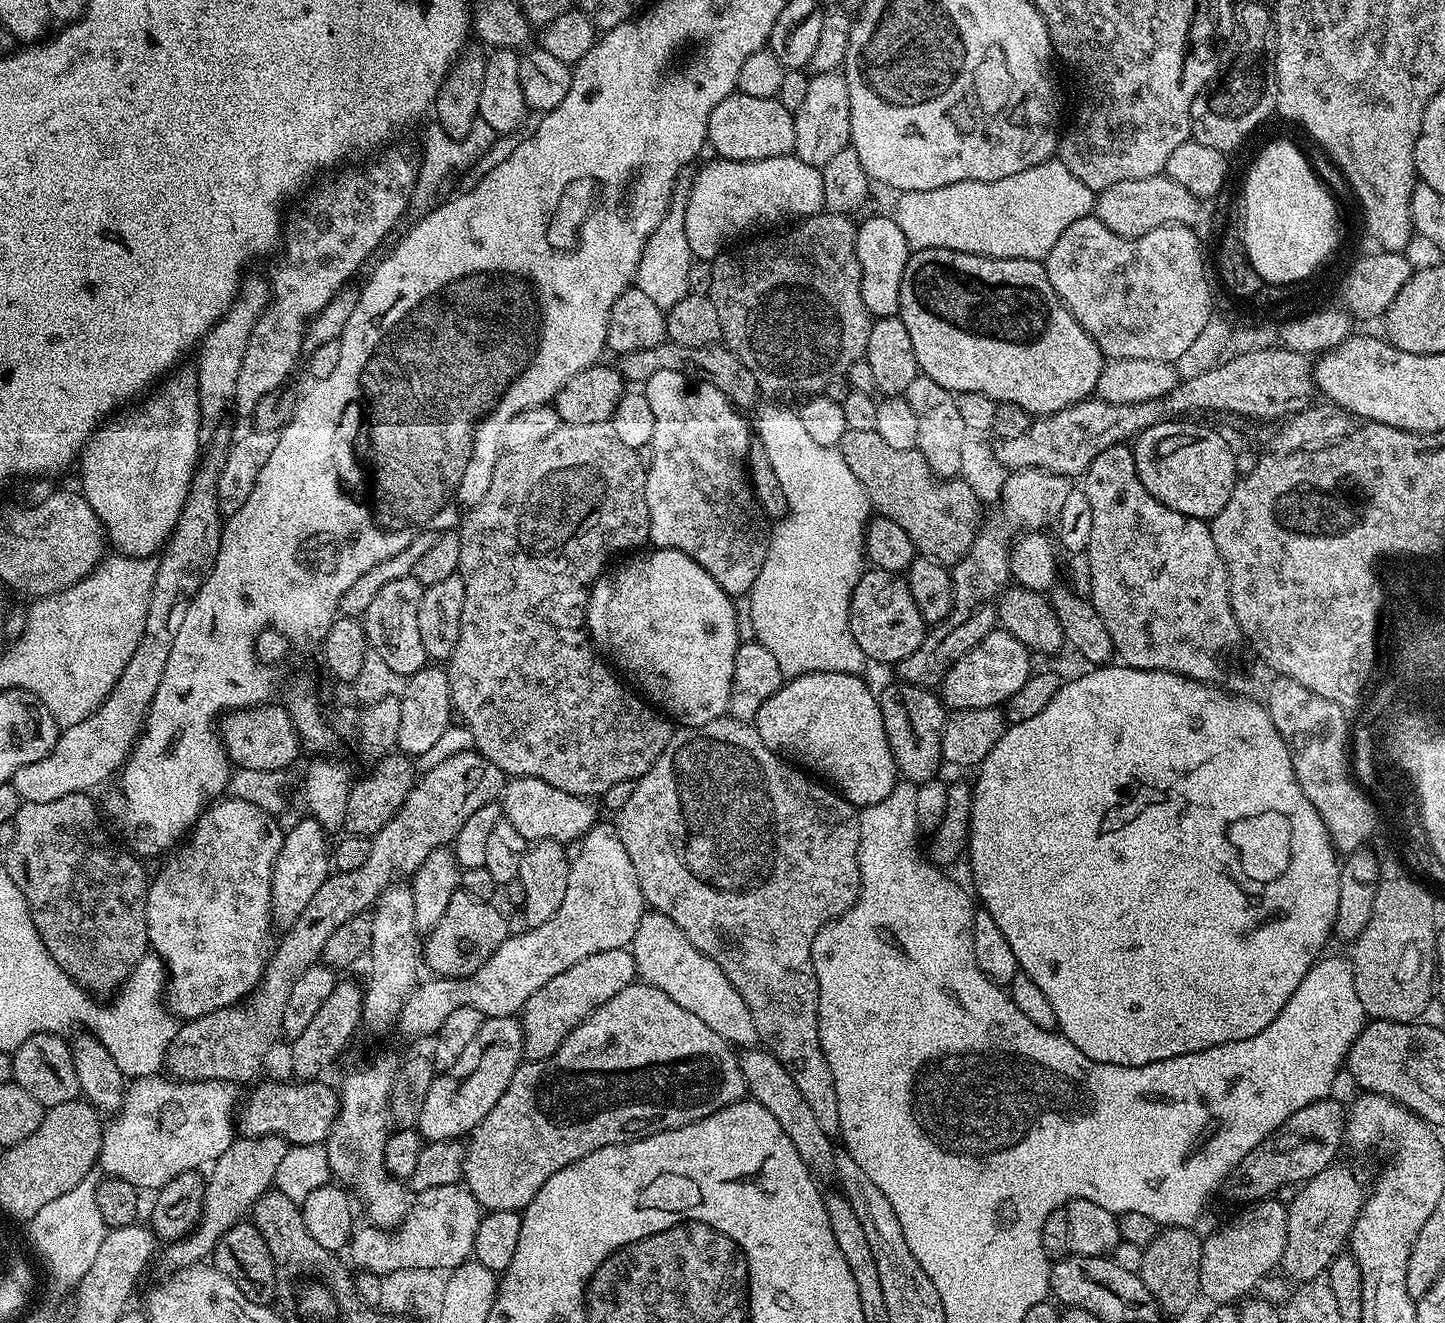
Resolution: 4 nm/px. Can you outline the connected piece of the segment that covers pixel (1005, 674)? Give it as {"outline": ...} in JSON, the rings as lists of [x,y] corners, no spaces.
{"outline":[[[993,630],[974,650],[962,654],[938,685],[939,695],[949,709],[995,708],[1003,705],[1022,687],[1034,671],[1030,650],[1018,638],[1003,630]]]}

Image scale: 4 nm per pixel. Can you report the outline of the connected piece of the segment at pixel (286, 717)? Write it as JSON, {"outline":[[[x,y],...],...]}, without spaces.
{"outline":[[[269,702],[251,710],[233,710],[218,724],[220,743],[224,745],[228,759],[237,769],[278,771],[291,769],[291,764],[302,753],[300,735],[296,733],[294,722],[287,707]]]}

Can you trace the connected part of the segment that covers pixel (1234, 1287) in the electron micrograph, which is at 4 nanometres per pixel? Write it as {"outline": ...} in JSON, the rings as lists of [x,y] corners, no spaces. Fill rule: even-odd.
{"outline":[[[1278,1198],[1259,1200],[1247,1205],[1222,1228],[1203,1241],[1199,1262],[1199,1293],[1214,1304],[1235,1303],[1273,1273],[1285,1252],[1287,1205]]]}

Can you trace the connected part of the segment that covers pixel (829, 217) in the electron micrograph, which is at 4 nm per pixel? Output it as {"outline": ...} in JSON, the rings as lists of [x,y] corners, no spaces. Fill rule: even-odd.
{"outline":[[[822,211],[817,216],[803,217],[799,222],[785,227],[788,229],[777,236],[760,236],[757,240],[737,242],[719,252],[712,261],[712,281],[708,296],[714,302],[714,310],[718,310],[723,343],[740,359],[742,366],[746,366],[746,370],[754,374],[756,387],[763,395],[764,392],[768,395],[765,397],[784,398],[780,396],[796,396],[801,392],[801,397],[807,398],[823,393],[824,388],[834,382],[834,378],[848,373],[852,363],[865,359],[874,317],[866,310],[866,302],[862,302],[862,270],[858,266],[856,253],[857,225],[850,221],[852,220],[847,215]]]}

